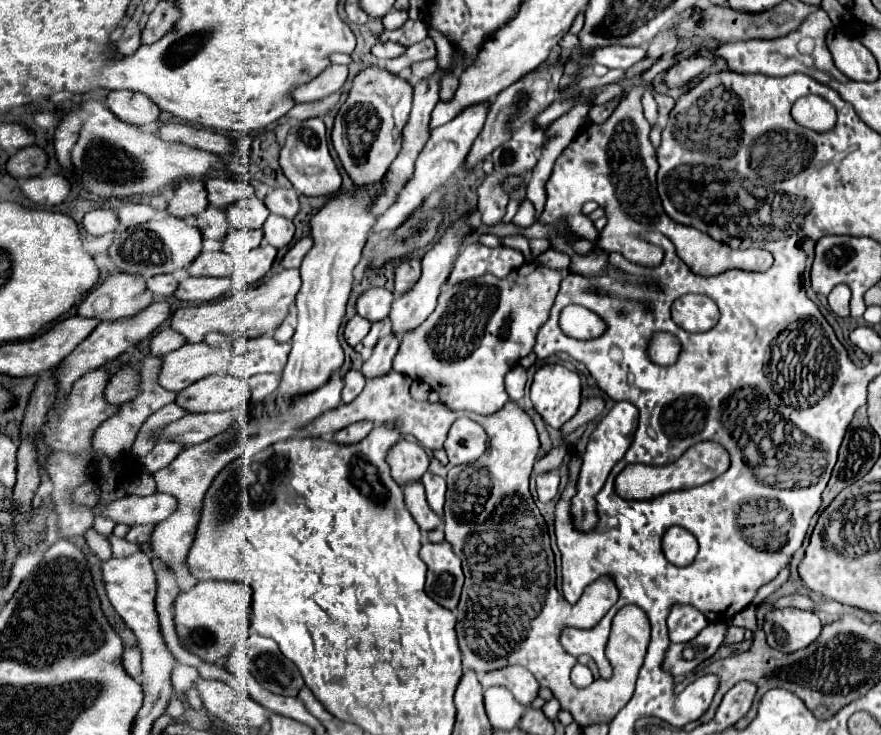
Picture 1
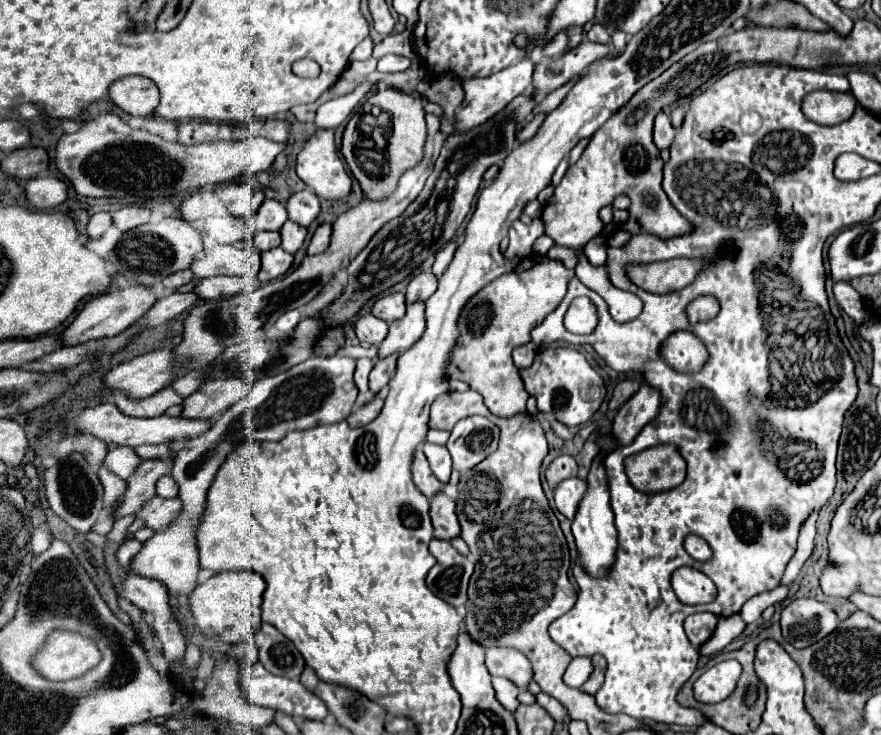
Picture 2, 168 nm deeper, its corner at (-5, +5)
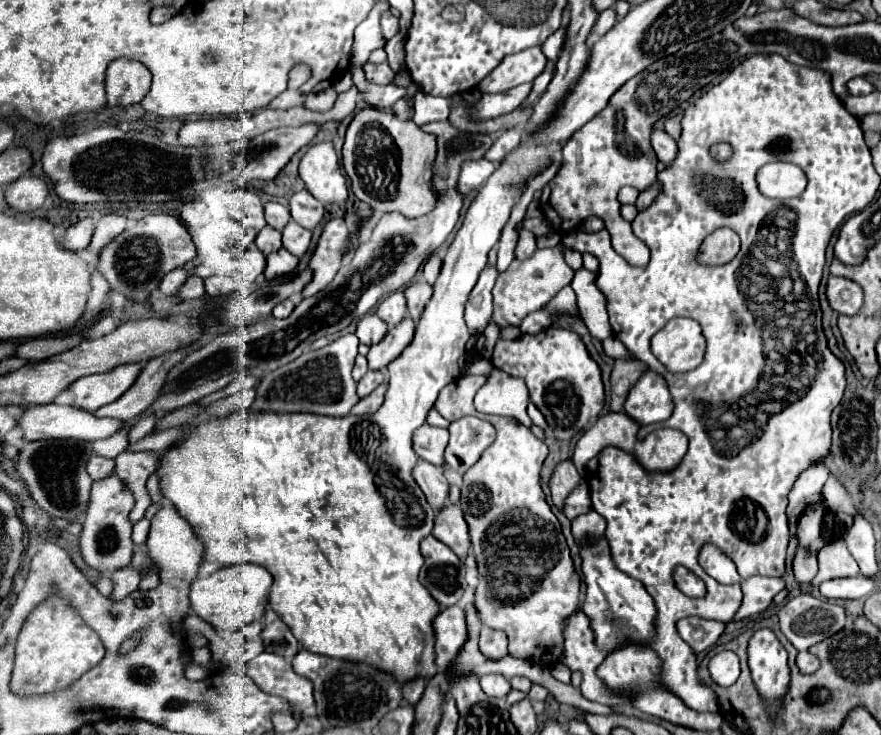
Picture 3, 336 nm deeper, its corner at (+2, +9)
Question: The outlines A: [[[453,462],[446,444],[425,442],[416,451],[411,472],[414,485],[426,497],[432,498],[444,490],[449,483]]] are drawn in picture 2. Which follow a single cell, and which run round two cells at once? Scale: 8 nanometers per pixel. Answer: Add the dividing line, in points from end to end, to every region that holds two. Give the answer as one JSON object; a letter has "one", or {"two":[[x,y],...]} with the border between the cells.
{"A":{"two":[[422,449],[431,470],[444,484]]}}

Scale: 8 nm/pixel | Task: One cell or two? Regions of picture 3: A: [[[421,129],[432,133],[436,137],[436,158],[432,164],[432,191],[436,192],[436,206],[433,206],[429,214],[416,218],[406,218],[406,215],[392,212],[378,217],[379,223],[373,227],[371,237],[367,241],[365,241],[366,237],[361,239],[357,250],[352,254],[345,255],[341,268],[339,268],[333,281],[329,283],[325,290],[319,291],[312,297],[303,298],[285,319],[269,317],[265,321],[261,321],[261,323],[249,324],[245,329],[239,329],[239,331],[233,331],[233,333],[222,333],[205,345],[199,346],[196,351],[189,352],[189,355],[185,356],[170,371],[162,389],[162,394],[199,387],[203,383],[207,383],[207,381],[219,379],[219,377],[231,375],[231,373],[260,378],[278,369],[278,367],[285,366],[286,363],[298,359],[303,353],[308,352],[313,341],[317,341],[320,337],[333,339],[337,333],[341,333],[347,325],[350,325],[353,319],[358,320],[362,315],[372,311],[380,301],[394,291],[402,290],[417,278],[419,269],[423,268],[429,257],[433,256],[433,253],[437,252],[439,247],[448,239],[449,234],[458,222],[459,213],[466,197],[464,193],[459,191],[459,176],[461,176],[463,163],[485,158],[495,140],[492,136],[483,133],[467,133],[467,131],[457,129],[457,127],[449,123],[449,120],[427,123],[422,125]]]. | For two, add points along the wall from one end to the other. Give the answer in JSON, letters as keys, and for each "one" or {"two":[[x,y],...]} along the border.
{"A":"one"}

